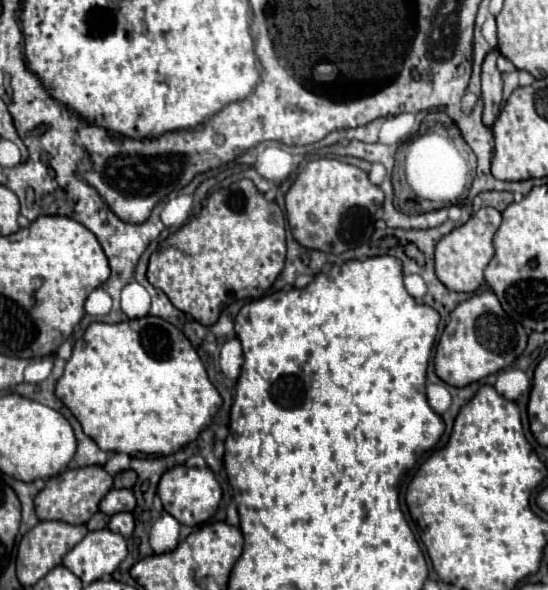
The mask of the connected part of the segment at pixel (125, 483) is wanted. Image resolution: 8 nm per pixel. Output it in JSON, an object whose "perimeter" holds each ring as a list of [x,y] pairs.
{"perimeter":[[[127,469],[127,471],[115,475],[115,487],[117,487],[117,489],[131,489],[133,483],[135,483],[135,479],[137,479],[135,471]]]}

